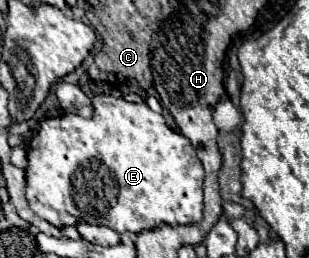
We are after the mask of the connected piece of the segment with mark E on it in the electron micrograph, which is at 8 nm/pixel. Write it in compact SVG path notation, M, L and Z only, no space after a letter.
M99 94L95 96L95 114L89 120L77 114L46 118L29 144L27 158L29 166L25 168L25 176L29 206L39 218L57 228L87 222L109 226L117 232L139 234L163 224L197 224L203 218L205 172L195 148L183 134L173 132L161 114L153 112L145 104L133 104L123 98Z

